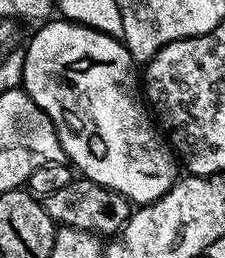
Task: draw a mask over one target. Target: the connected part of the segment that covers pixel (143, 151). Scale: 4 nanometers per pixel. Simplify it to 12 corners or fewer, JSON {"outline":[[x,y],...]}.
{"outline":[[48,20],[22,89],[83,177],[133,204],[177,181],[120,38]]}

